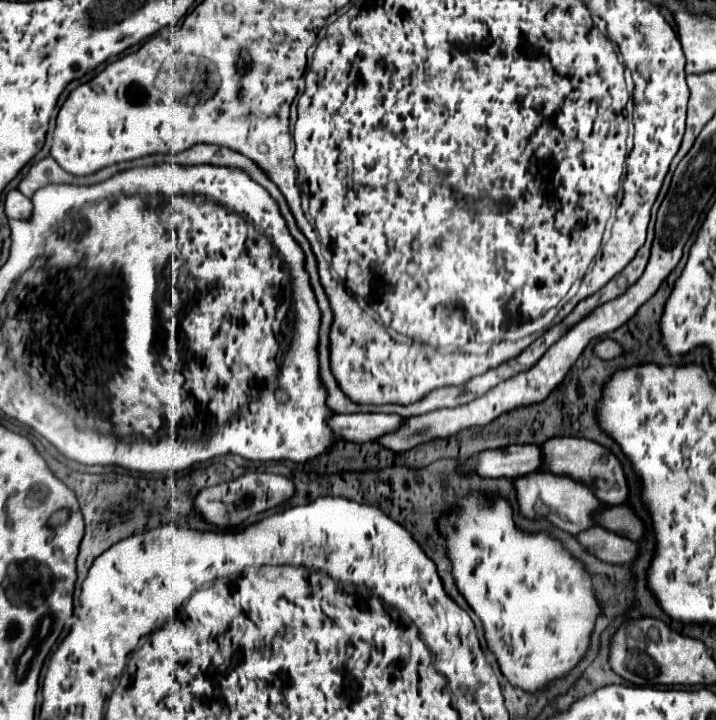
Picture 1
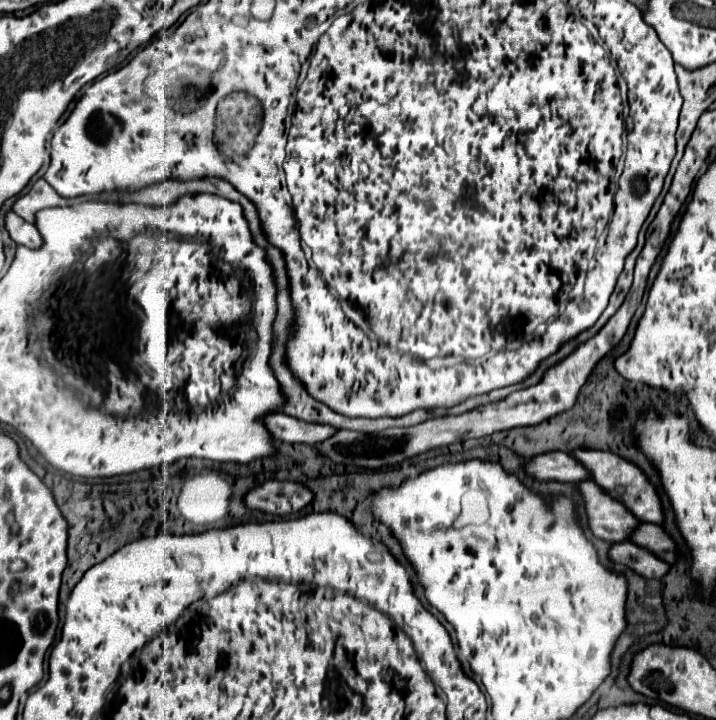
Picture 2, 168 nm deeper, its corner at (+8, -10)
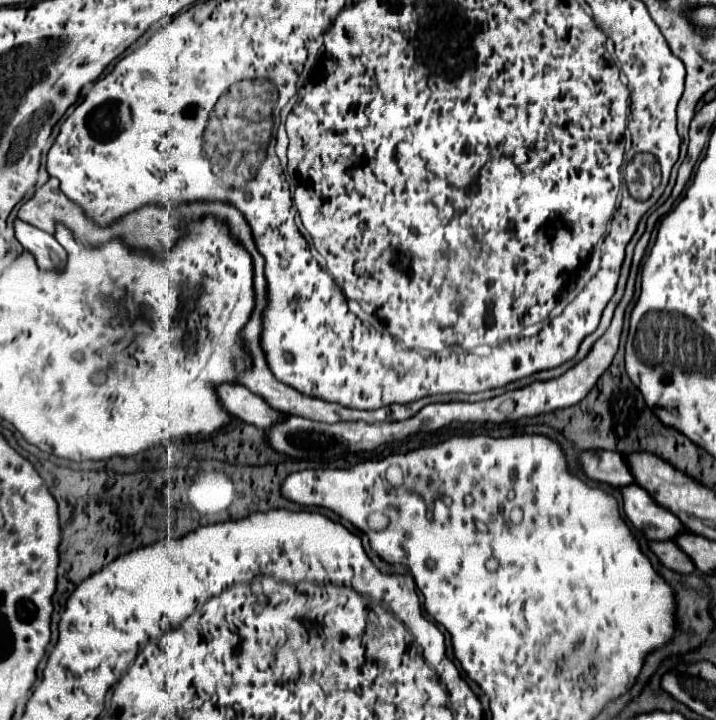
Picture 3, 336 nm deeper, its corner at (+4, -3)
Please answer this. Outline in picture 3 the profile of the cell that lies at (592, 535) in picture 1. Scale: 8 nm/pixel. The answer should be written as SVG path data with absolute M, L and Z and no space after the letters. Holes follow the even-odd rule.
M650 541L648 547L662 561L662 565L672 571L692 573L696 569L692 561L686 557L686 553L682 553L678 545L674 545L674 541Z

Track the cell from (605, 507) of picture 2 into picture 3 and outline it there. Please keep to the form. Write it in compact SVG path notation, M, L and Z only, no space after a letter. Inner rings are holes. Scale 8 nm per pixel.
M624 485L620 489L624 499L624 515L634 525L634 529L642 531L650 541L672 539L676 533L684 531L678 517L656 505L648 493L638 485Z

